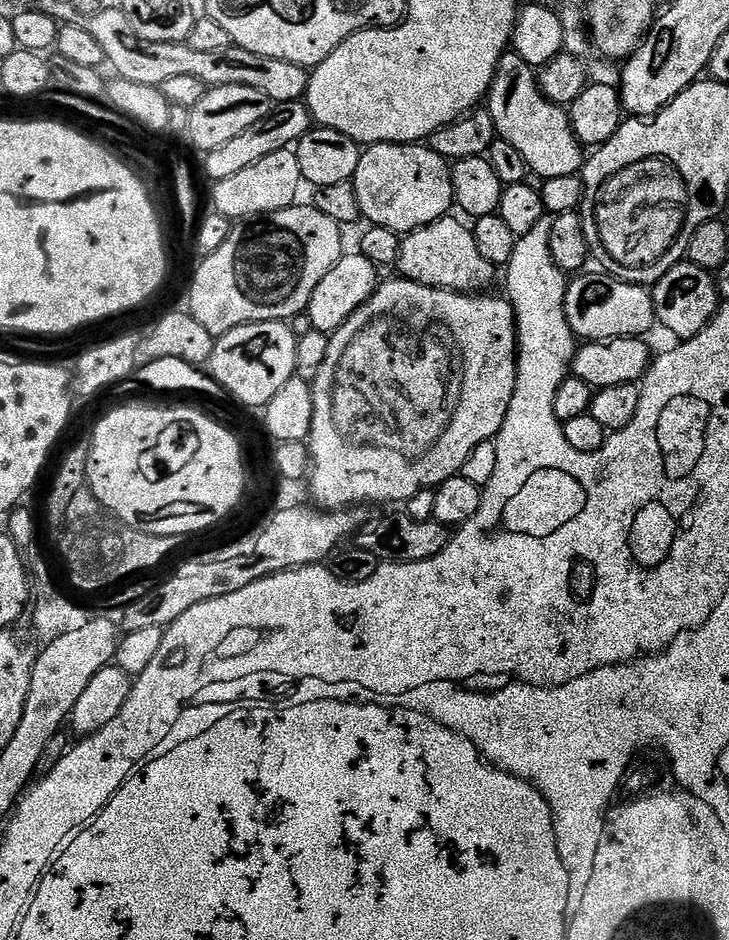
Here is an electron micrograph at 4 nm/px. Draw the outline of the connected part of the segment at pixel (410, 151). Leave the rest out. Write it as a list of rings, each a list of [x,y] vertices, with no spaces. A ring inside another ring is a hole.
[[[369,144],[360,153],[358,170],[352,175],[352,185],[358,194],[360,215],[369,225],[389,228],[401,234],[416,232],[430,222],[449,215],[454,208],[452,170],[449,161],[430,146],[415,144]]]

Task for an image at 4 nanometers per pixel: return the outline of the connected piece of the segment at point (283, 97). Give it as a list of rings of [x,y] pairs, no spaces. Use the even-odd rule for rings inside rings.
[[[104,6],[100,12],[87,17],[86,27],[102,46],[105,61],[116,71],[121,80],[129,80],[142,86],[159,88],[166,78],[198,78],[208,88],[218,86],[250,86],[250,90],[262,90],[273,104],[304,100],[308,95],[309,69],[294,62],[282,62],[282,58],[266,58],[245,48],[226,50],[193,50],[185,42],[146,42],[144,35],[134,34],[133,24],[120,12],[119,7]]]

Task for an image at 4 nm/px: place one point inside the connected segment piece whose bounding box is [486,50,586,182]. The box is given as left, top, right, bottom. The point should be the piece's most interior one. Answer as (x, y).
(541, 131)

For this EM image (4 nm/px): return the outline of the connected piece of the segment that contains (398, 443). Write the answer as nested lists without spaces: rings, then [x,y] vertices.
[[[395,278],[377,283],[375,292],[365,304],[342,326],[331,333],[328,338],[328,349],[322,366],[318,366],[318,374],[310,382],[312,385],[312,401],[314,416],[310,426],[310,434],[306,441],[310,457],[310,471],[306,476],[306,485],[312,491],[315,503],[324,510],[350,508],[368,504],[400,504],[403,505],[414,494],[422,490],[437,489],[442,482],[451,476],[460,475],[466,458],[474,446],[482,446],[482,442],[495,440],[502,430],[502,422],[506,422],[506,410],[510,410],[510,398],[514,398],[514,382],[516,381],[516,311],[512,309],[512,301],[492,294],[473,294],[471,292],[451,292],[445,288],[422,286],[413,280]]]

